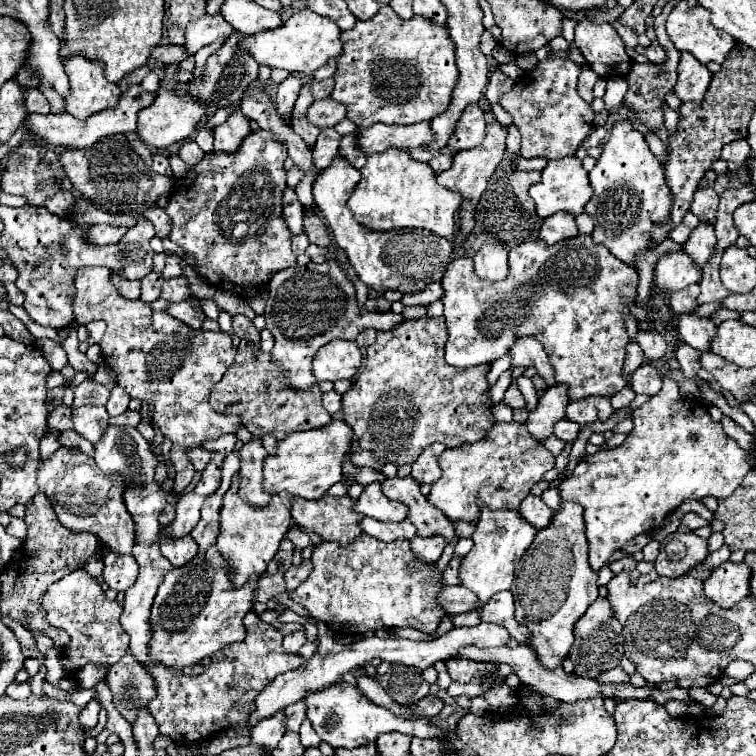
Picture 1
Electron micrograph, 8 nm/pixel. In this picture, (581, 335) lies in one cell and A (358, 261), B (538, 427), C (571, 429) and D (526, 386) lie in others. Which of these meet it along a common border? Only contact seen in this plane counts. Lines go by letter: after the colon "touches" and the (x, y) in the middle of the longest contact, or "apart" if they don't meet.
A: touches (444, 271)
B: touches (568, 389)
C: apart
D: apart

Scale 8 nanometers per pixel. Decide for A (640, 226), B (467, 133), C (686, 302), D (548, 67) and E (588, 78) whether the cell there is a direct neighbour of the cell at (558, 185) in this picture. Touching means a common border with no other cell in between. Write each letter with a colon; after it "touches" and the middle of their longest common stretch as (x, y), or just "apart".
A: touches (592, 191)
B: apart
C: apart
D: touches (561, 157)
E: apart

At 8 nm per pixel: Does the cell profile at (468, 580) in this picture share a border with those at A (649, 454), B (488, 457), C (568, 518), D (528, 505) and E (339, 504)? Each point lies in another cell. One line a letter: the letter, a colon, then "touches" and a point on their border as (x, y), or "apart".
A: apart
B: touches (490, 508)
C: touches (521, 558)
D: touches (527, 521)
E: apart

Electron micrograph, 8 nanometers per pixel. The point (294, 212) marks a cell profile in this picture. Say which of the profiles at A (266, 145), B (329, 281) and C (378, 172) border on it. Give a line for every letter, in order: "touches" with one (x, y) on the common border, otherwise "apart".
A: touches (282, 213)
B: apart
C: apart

